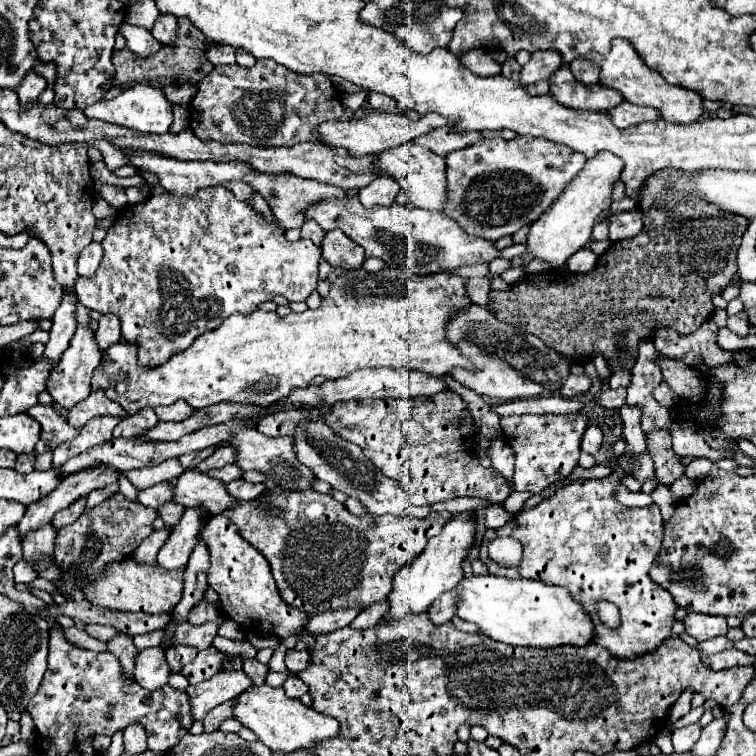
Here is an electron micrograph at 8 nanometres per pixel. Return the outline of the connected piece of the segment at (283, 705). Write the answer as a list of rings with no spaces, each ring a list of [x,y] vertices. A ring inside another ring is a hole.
[[[266,684],[260,688],[252,686],[238,696],[234,718],[240,720],[246,728],[250,728],[258,736],[258,740],[262,740],[272,752],[282,752],[282,754],[300,748],[312,748],[318,742],[338,736],[340,730],[340,722],[336,722],[334,718],[312,710],[312,706],[306,706],[300,700],[288,698],[282,688],[270,688]]]

